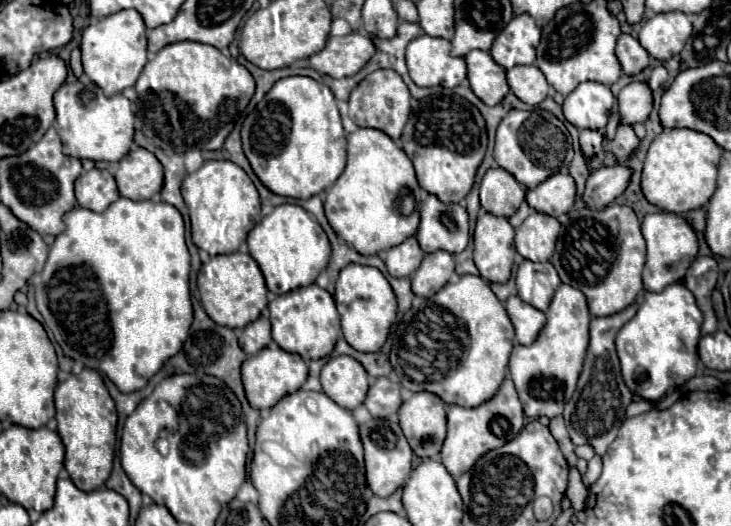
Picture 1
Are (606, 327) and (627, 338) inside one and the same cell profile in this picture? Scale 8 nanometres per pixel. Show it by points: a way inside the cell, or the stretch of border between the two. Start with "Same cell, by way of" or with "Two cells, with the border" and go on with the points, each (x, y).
Two cells, with the border (634, 395), (625, 384), (625, 380), (623, 380), (615, 340), (618, 331), (621, 331), (621, 328), (630, 319), (634, 318), (638, 310), (639, 301)

